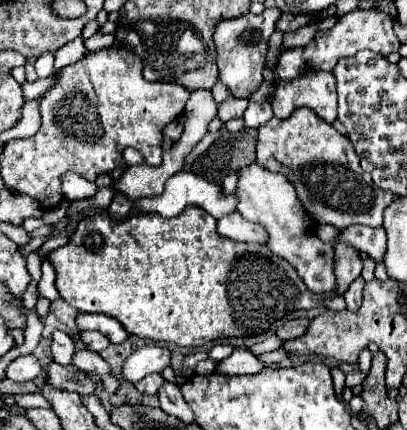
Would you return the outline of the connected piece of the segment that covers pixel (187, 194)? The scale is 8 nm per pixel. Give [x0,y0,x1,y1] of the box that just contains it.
[135,172,239,218]

